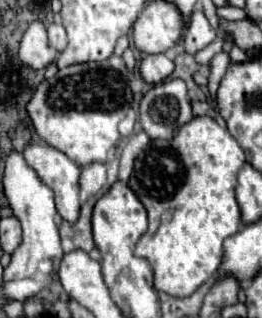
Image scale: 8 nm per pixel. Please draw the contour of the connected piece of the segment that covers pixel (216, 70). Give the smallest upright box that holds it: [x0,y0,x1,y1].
[207,51,231,103]

